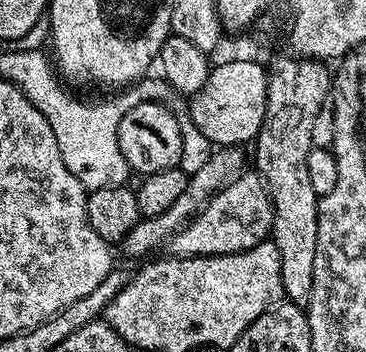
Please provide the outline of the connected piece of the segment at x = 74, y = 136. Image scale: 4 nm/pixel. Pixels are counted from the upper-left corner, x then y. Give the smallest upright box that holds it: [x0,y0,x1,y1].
[24,76,214,190]

